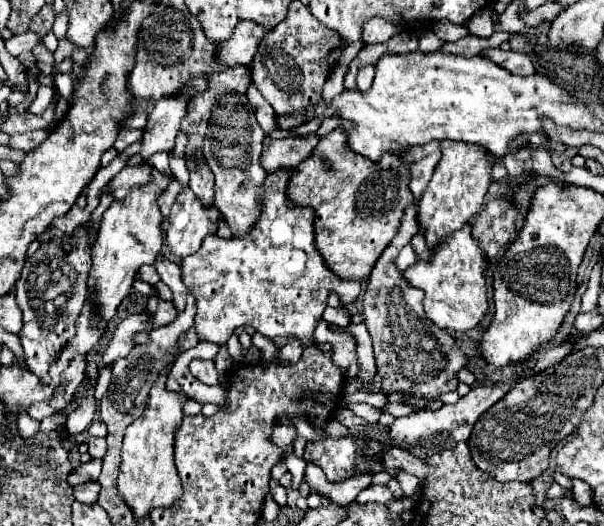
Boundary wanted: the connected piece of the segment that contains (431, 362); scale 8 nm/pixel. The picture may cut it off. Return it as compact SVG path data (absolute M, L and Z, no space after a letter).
M410 204L408 212L404 212L404 220L400 222L400 232L396 240L392 240L392 244L388 244L388 248L380 254L368 278L368 288L362 306L366 328L374 342L374 356L378 364L378 374L382 376L384 382L382 384L384 392L390 394L394 390L404 390L416 396L438 398L444 392L456 390L458 386L456 372L466 366L466 356L458 350L452 336L436 328L436 324L432 324L424 316L422 310L424 292L406 284L406 280L394 268L394 258L398 256L398 252L420 230L416 216L418 216L416 204Z

